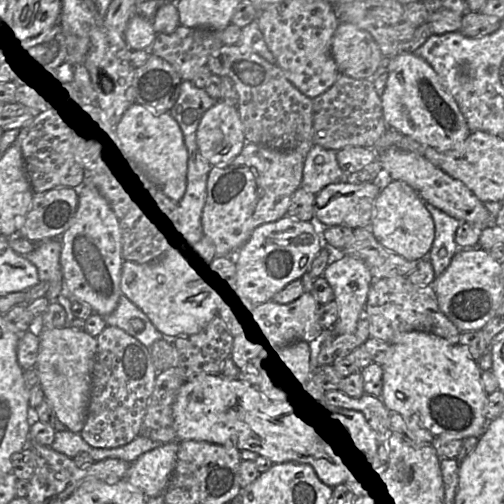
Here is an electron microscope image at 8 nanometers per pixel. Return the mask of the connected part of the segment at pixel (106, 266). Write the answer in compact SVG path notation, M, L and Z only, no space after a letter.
M92 186L78 189L77 211L71 226L61 235L62 295L87 304L101 317L112 313L122 296L120 290L123 264L122 237L118 219Z

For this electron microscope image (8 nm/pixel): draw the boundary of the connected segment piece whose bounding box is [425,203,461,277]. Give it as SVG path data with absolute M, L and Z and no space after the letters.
M425 203L435 225L435 238L430 249L430 260L435 276L440 276L450 265L459 247L455 241L456 231L461 221L447 215L429 203Z

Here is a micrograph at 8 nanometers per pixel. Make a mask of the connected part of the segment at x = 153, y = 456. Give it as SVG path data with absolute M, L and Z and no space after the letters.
M177 441L159 444L156 448L142 454L130 464L124 480L142 490L147 498L162 497L175 466L178 445Z

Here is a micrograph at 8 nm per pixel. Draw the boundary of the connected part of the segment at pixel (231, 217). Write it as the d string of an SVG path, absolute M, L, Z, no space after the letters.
M246 143L232 161L212 167L207 181L203 209L206 233L213 236L224 252L237 252L262 224L274 222L288 214L295 191L301 187L305 157L297 152L284 152L263 145Z

